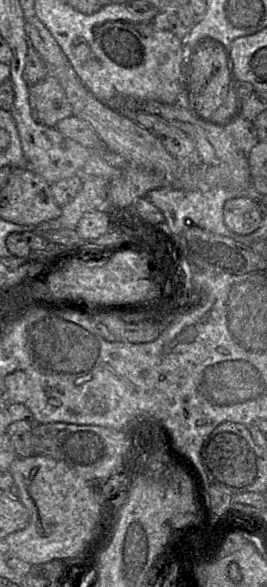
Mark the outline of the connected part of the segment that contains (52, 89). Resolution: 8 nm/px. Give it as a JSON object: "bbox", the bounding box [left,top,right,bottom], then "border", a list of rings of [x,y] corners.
{"bbox":[29,75,72,128],"border":[[[51,75],[30,86],[29,102],[33,118],[47,127],[56,128],[58,122],[72,116],[63,88]]]}

